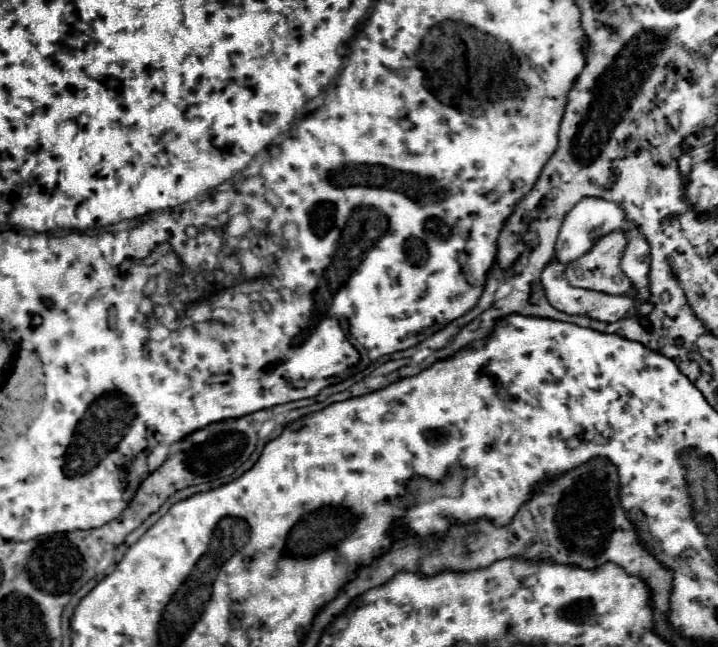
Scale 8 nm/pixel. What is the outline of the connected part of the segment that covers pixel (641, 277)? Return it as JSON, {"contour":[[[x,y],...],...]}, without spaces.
{"contour":[[[635,237],[627,243],[623,259],[621,259],[621,269],[629,279],[633,279],[633,285],[639,291],[641,299],[641,311],[651,313],[651,303],[647,301],[649,297],[649,247],[645,237]]]}

